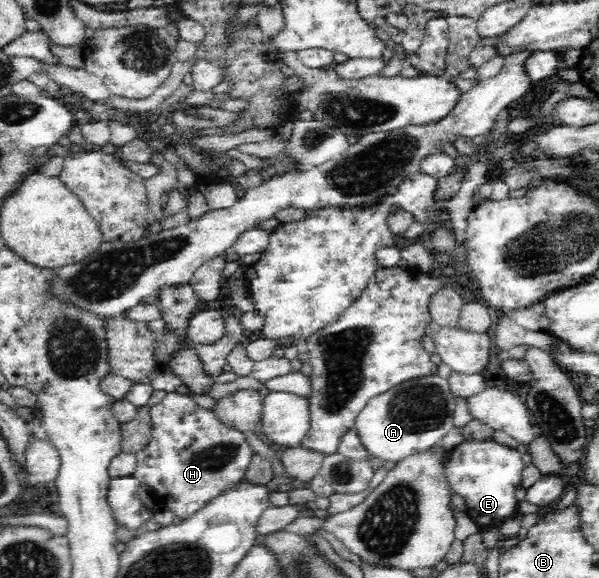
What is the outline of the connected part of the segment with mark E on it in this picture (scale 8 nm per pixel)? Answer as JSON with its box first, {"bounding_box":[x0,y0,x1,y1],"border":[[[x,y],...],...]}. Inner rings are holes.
{"bounding_box":[445,439,525,526],"border":[[[494,439],[487,440],[464,440],[448,454],[445,464],[445,475],[453,491],[465,500],[467,515],[481,526],[500,526],[518,512],[519,500],[516,499],[516,492],[521,488],[522,473],[525,469],[525,462],[521,459],[521,452],[509,446],[503,446]]]}

